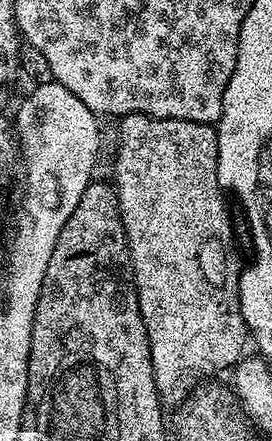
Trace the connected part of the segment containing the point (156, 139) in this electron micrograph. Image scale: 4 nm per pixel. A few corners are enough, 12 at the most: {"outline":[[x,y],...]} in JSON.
{"outline":[[128,114],[113,187],[163,405],[248,348],[218,129]]}

